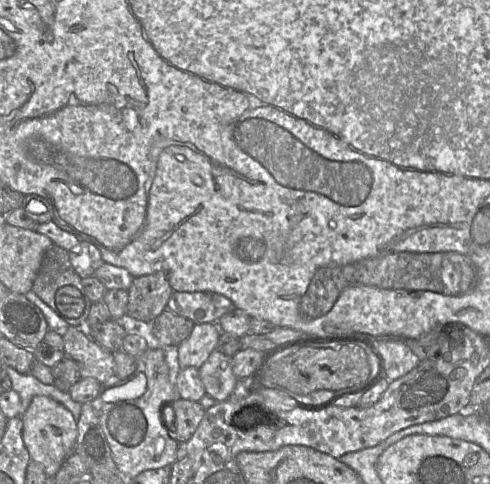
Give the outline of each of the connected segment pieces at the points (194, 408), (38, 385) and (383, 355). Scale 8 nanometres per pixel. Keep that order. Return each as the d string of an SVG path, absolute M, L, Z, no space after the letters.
M176 397L162 410L168 435L179 444L184 445L194 434L205 411L199 402Z
M2 364L2 368L11 380L12 390L20 397L19 416L25 413L34 396L47 396L61 403L71 412L74 420L78 421L82 404L75 402L69 392L62 392L54 385L43 384L31 374L21 374L12 367Z
M368 338L381 360L382 377L394 381L413 370L420 362L403 339Z

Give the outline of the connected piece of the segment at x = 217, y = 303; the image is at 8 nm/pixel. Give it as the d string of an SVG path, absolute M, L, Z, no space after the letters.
M173 291L166 307L194 324L217 323L223 315L235 308L228 297L212 291Z

